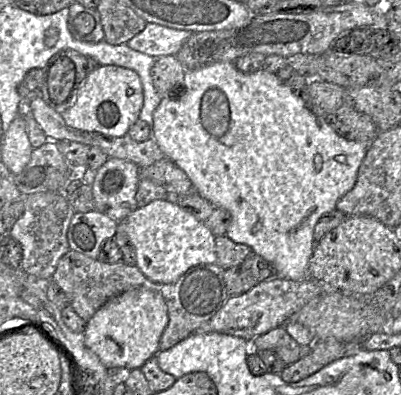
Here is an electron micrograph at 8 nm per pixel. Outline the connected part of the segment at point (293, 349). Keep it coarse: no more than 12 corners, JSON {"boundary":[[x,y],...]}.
{"boundary":[[284,326],[258,336],[252,351],[275,351],[287,366],[301,359],[301,347]]}

